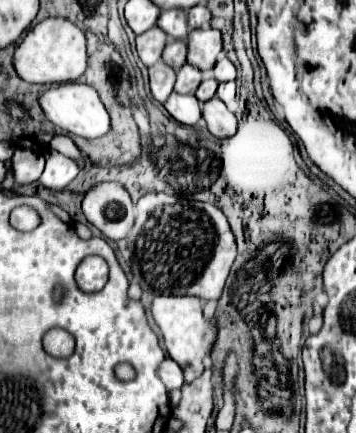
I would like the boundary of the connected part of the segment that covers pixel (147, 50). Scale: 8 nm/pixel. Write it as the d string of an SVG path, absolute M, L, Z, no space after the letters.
M153 28L149 32L143 32L137 36L137 54L145 66L153 66L157 60L161 60L161 52L167 44L167 34L161 28Z

